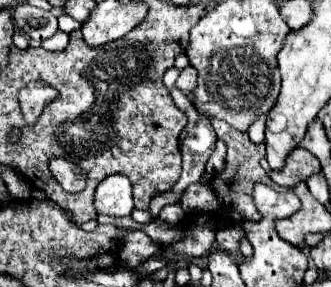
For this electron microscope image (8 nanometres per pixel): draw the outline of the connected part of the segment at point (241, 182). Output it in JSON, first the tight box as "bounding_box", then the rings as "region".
{"bounding_box":[210,118,286,222],"region":[[[210,118],[210,122],[212,122],[214,130],[216,130],[216,136],[222,138],[222,140],[228,144],[226,168],[212,180],[212,188],[214,188],[216,196],[218,196],[218,200],[222,202],[222,214],[224,214],[226,218],[232,216],[234,222],[236,222],[236,220],[242,220],[242,218],[250,218],[250,220],[256,220],[256,222],[258,222],[262,216],[260,216],[260,212],[256,210],[254,200],[252,200],[254,184],[260,182],[260,184],[266,184],[266,186],[278,190],[278,192],[286,192],[282,186],[274,184],[274,182],[268,178],[268,174],[262,170],[262,166],[260,166],[260,160],[264,158],[266,146],[264,146],[264,142],[262,142],[262,144],[252,144],[246,132],[234,130],[234,128],[228,126],[224,120]]]}

